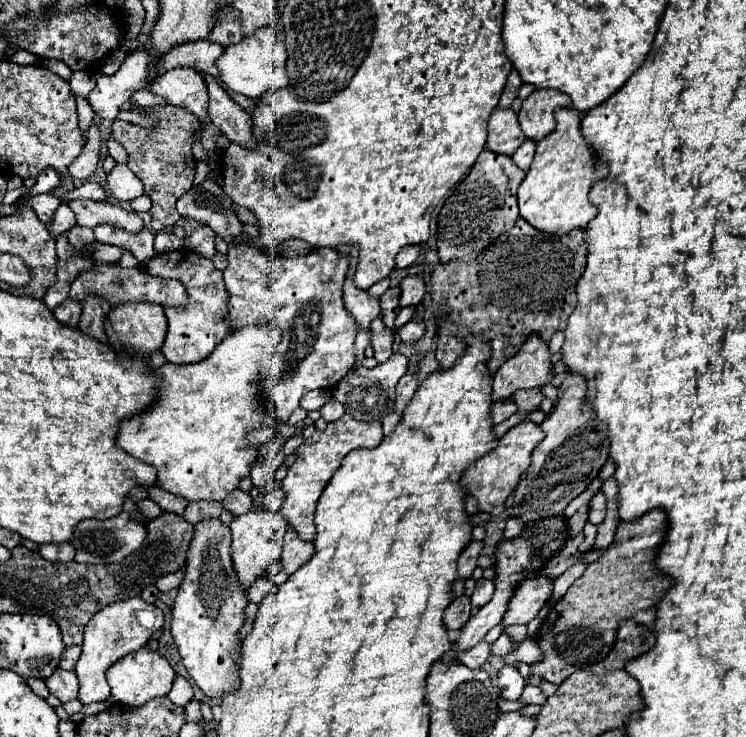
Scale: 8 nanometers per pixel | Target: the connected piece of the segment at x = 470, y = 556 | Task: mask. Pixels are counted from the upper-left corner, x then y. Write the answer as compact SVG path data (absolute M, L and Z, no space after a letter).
M471 542L457 558L457 576L459 578L469 578L471 572L475 570L477 566L477 556L483 548L483 542Z

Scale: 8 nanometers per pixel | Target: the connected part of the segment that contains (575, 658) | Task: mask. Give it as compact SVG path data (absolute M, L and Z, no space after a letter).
M651 510L633 522L619 522L613 544L601 554L597 562L587 566L583 576L579 576L567 594L557 600L557 606L551 608L549 616L541 624L537 632L537 644L541 648L549 646L549 652L543 654L541 662L529 664L531 676L541 676L547 682L559 684L575 670L595 664L599 658L607 656L607 650L611 650L615 642L619 620L631 618L651 626L655 620L651 606L671 586L671 580L659 576L651 564L659 542L663 542L663 534L665 518L661 510Z

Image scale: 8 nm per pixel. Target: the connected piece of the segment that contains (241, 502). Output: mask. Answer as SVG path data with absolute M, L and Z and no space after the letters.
M239 488L229 493L222 501L223 507L229 510L235 516L241 516L245 512L249 512L251 508L251 496Z

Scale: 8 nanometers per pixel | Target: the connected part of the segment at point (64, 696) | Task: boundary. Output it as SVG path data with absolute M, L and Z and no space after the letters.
M57 668L53 676L45 680L49 692L53 692L59 700L75 700L77 698L77 676L73 672L67 672L63 668Z

